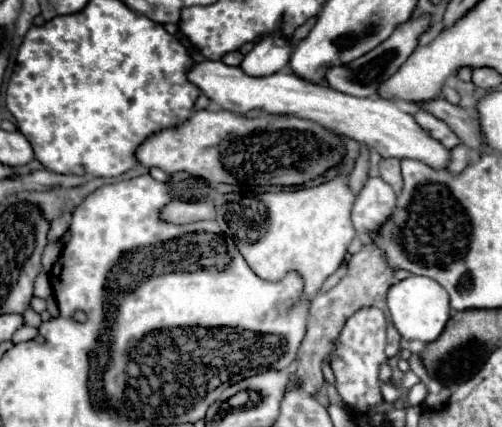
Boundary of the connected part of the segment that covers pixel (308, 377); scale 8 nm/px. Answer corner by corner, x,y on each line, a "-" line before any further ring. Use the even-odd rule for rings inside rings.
371,243
371,245
363,245
359,253
351,255
347,275
333,289
315,295
315,299
309,305
309,313
307,313
305,339
301,341
301,347
297,351
297,361
299,361
297,377
303,381
303,391
313,395
325,385
321,367
323,363
331,363
335,355
335,341
339,339
339,333
343,331
345,321
361,307
377,307
385,313
387,311
385,295
389,287
395,283
397,283
395,269
389,267
385,253
377,245

